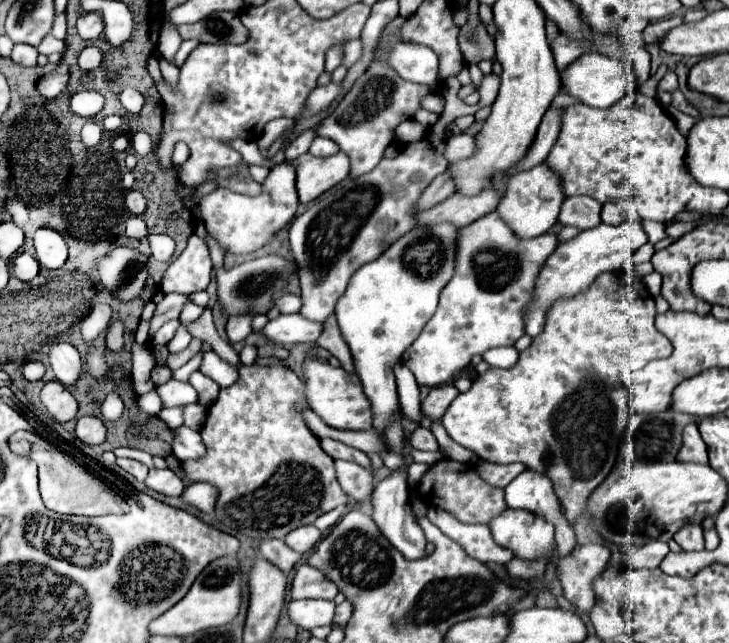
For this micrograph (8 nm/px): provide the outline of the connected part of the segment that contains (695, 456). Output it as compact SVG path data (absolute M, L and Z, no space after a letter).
M688 423L684 427L684 443L678 451L678 461L690 461L690 463L708 463L706 445L702 443L702 437L698 433L696 423Z

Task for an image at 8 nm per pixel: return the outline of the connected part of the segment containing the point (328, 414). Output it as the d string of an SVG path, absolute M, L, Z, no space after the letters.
M306 357L302 363L302 373L306 383L306 403L328 427L348 431L372 429L372 405L368 403L368 397L362 391L362 383L356 375L348 375L348 371L332 367L328 361L318 357Z

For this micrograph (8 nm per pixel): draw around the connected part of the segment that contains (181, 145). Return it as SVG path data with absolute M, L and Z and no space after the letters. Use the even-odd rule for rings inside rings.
M178 141L178 143L174 145L174 151L172 151L172 159L174 159L174 163L176 163L176 165L182 165L182 163L188 159L188 155L190 155L188 145L186 145L184 141Z

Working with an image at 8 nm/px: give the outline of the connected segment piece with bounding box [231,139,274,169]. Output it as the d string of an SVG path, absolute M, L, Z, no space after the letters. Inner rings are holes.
M236 139L231 142L234 150L242 155L244 161L249 165L262 165L271 169L274 164L270 159L263 158L257 143L255 141L246 141L243 139ZM258 151L258 152L256 152Z

